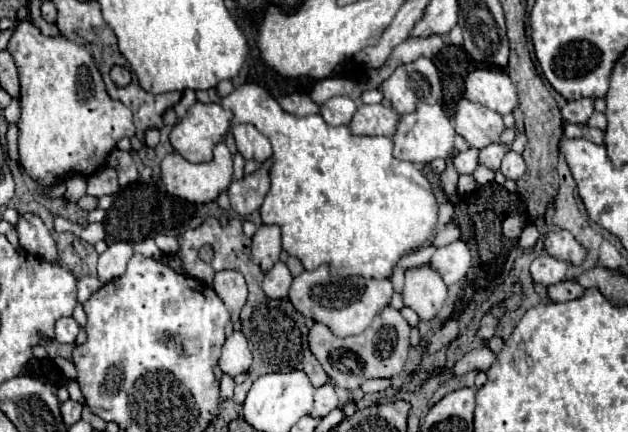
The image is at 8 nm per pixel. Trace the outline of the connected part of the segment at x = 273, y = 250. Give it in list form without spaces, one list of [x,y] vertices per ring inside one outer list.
[[[261,225],[253,235],[251,255],[261,265],[263,271],[269,271],[281,253],[281,229],[279,225]]]

